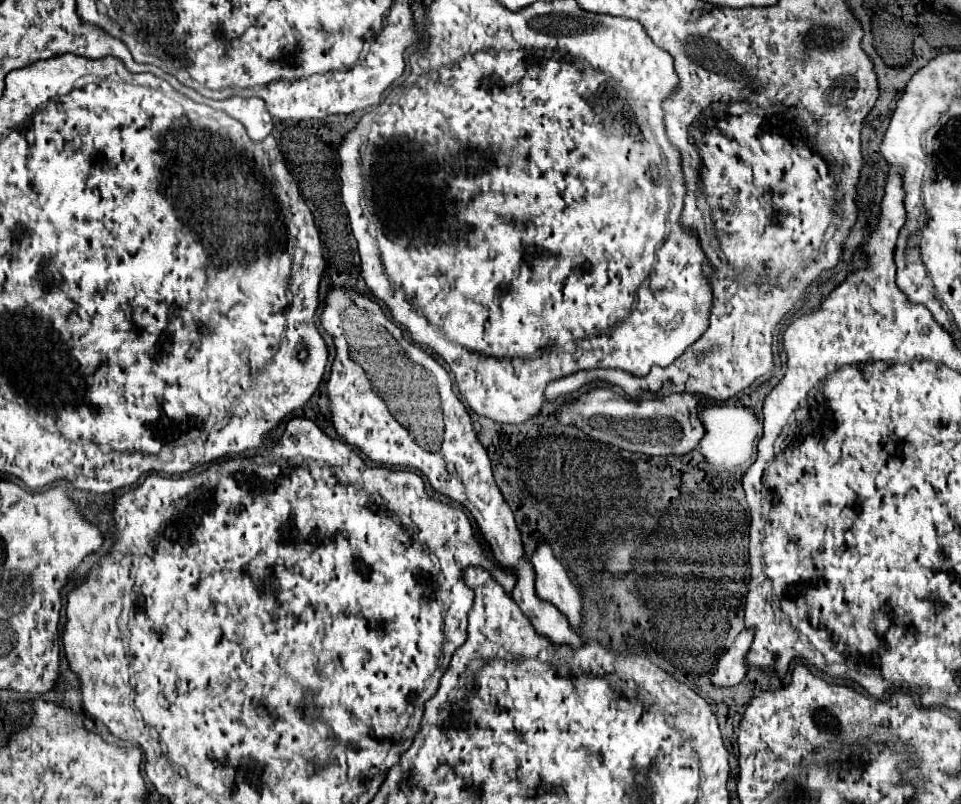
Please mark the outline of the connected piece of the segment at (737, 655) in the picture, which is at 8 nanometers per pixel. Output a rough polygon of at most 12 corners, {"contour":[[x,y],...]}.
{"contour":[[743,629],[719,659],[713,685],[731,687],[745,679],[753,629]]}

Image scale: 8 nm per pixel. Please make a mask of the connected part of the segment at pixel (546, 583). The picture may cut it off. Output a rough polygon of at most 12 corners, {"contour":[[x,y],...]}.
{"contour":[[545,539],[531,555],[535,591],[559,607],[575,631],[581,597]]}

